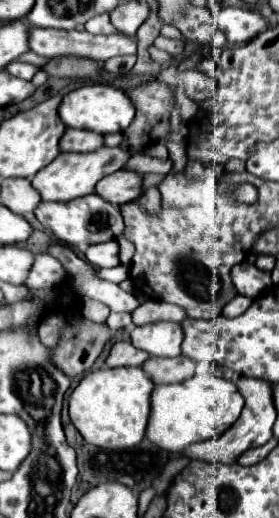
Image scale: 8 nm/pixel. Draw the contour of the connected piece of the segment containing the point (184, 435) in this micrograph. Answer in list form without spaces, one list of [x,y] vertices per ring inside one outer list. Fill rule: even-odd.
[[[194,374],[176,384],[158,384],[152,392],[152,416],[146,438],[166,452],[182,452],[186,446],[210,440],[228,430],[244,408],[245,400],[232,380],[214,374]]]

